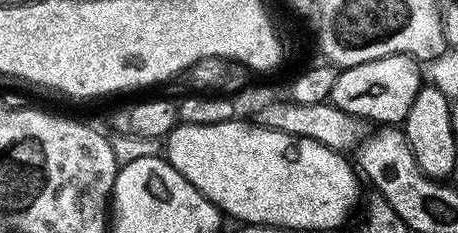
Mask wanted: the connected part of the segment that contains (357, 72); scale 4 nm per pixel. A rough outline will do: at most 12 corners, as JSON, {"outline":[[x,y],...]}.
{"outline":[[387,56],[337,71],[330,102],[400,126],[422,68]]}

